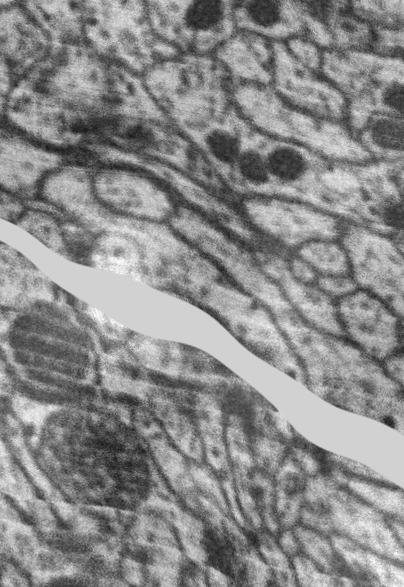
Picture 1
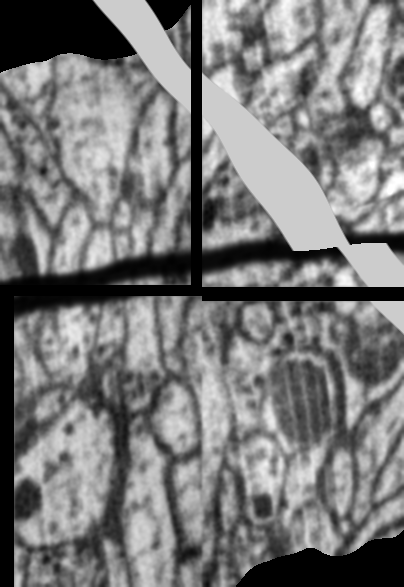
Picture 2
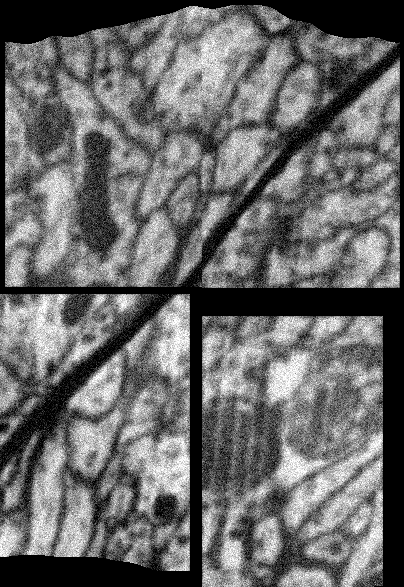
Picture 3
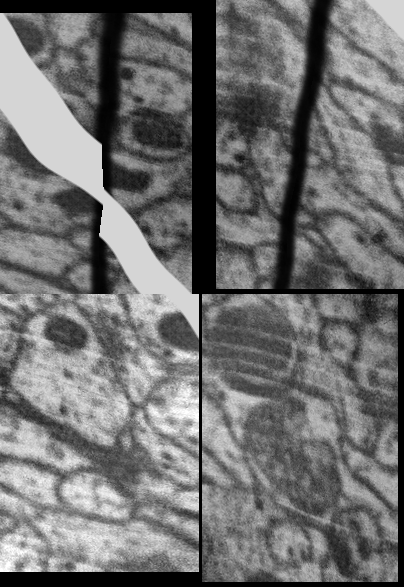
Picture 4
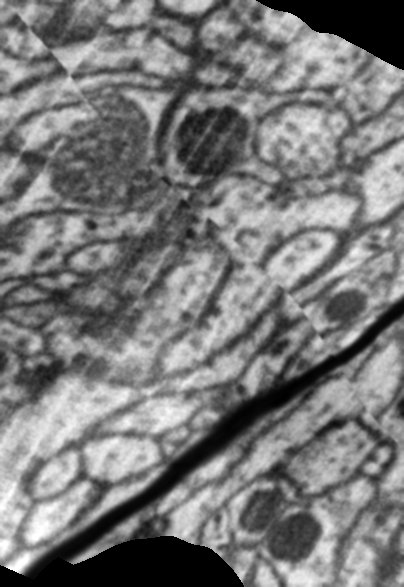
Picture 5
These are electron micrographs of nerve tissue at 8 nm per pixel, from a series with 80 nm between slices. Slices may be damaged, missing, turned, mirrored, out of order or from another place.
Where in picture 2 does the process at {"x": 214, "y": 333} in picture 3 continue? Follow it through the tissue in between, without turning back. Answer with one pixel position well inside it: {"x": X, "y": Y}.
{"x": 256, "y": 317}

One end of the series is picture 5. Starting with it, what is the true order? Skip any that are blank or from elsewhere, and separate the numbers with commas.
5, 1, 3, 4, 2

